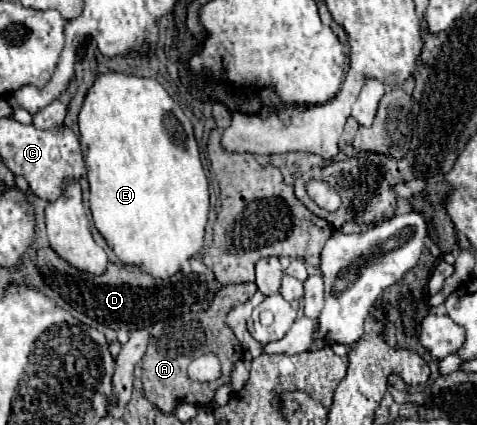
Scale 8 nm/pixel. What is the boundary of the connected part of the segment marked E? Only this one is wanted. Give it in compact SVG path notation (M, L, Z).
M106 72L98 74L90 86L78 114L78 124L90 182L90 210L98 232L124 264L140 266L156 278L176 274L182 262L202 252L210 208L208 180L188 116L158 80Z

